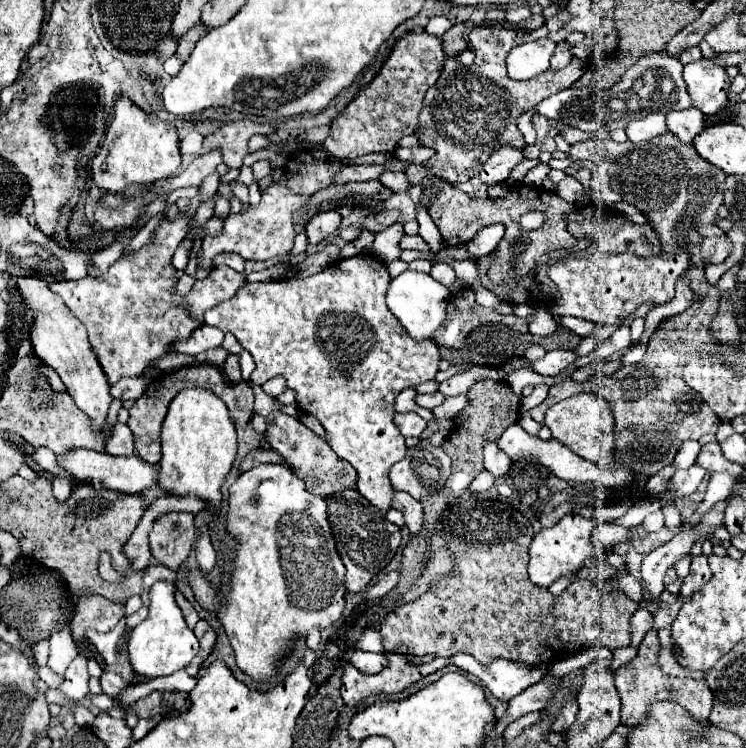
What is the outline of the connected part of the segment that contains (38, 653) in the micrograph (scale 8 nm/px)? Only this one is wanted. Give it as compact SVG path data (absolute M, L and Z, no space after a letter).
M42 640L36 643L32 649L34 649L34 659L36 659L36 663L38 663L38 665L46 665L49 657L49 641Z

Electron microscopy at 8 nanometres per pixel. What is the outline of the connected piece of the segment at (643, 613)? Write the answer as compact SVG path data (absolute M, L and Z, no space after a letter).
M640 605L638 611L632 615L632 645L638 647L650 629L652 629L652 613Z

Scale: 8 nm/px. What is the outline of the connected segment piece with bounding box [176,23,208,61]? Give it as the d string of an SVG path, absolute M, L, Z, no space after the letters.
M202 23L194 25L192 29L188 29L188 33L178 39L178 51L176 51L176 55L178 55L182 61L188 61L192 49L194 49L194 45L196 45L196 41L198 41L206 31L208 31L208 29L206 29Z

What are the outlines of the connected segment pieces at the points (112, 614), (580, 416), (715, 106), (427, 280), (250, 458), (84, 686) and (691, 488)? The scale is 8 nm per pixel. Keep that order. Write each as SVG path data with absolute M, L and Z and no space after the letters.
M80 595L76 599L74 619L72 619L72 637L80 641L88 627L96 627L98 631L110 631L116 627L124 615L124 603L108 601L100 595Z
M578 393L568 397L546 411L544 425L552 431L552 437L558 439L562 445L572 449L576 455L594 461L600 467L608 467L612 463L612 449L614 449L614 417L608 401L596 397L596 393Z
M700 59L684 65L684 81L692 99L692 107L706 115L714 115L728 103L730 79L712 59Z
M404 271L390 281L390 287L386 293L386 303L388 303L388 309L396 315L396 319L408 329L408 333L414 339L432 339L432 333L442 325L442 321L446 317L448 297L450 297L448 287L444 287L432 275Z
M252 449L246 455L246 459L242 461L240 471L248 471L250 467L254 467L258 463L280 463L280 465L284 465L284 459L276 451L272 451L272 449Z
M79 654L66 669L64 681L58 687L64 693L64 697L72 701L80 701L86 697L86 693L89 693L87 662L87 659Z
M692 465L690 469L678 469L672 477L672 485L680 497L688 497L700 487L704 475L706 471L702 471L698 465Z

